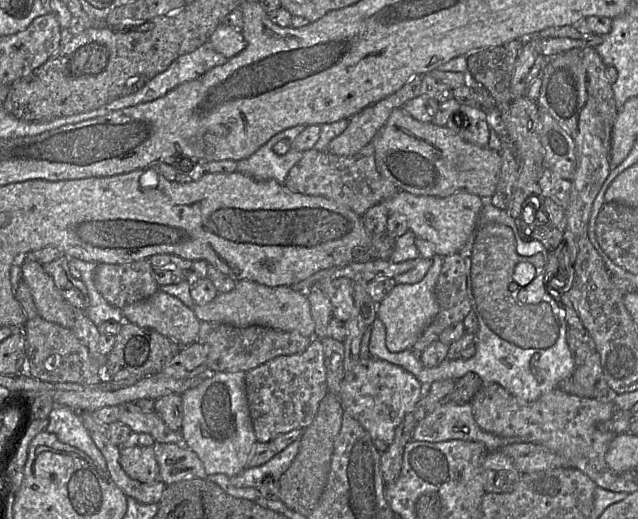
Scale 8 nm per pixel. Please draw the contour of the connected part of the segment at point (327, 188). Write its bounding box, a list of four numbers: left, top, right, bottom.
[284,141,400,216]

